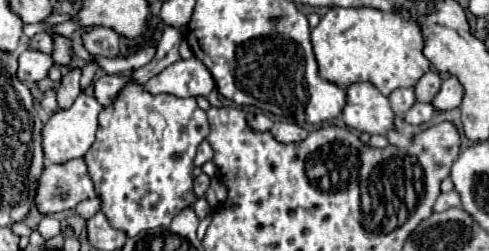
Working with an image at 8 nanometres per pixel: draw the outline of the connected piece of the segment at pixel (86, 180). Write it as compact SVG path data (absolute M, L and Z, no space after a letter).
M82 158L44 166L34 196L40 214L58 214L88 198L96 198L96 192Z

